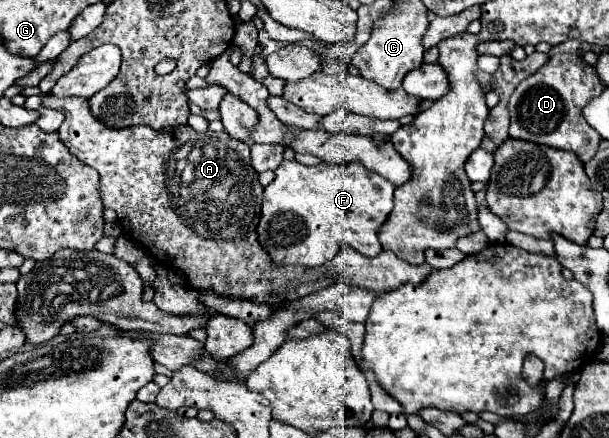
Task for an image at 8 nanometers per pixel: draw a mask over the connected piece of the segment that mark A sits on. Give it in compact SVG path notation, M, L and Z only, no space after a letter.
M44 95L42 101L66 113L58 129L60 139L74 157L100 173L102 203L116 211L118 223L126 235L144 245L160 265L184 273L188 285L196 291L216 291L228 299L246 299L280 307L286 303L286 297L282 291L274 289L288 287L292 291L302 281L336 277L338 283L350 289L360 287L372 293L384 293L404 283L416 285L432 271L428 263L416 267L390 251L364 257L350 245L342 245L326 267L272 265L256 233L262 207L262 185L258 183L258 173L250 165L250 147L246 143L234 141L228 133L200 133L190 125L178 125L171 131L152 129L148 125L114 129L92 115L84 97L58 99L54 95Z

